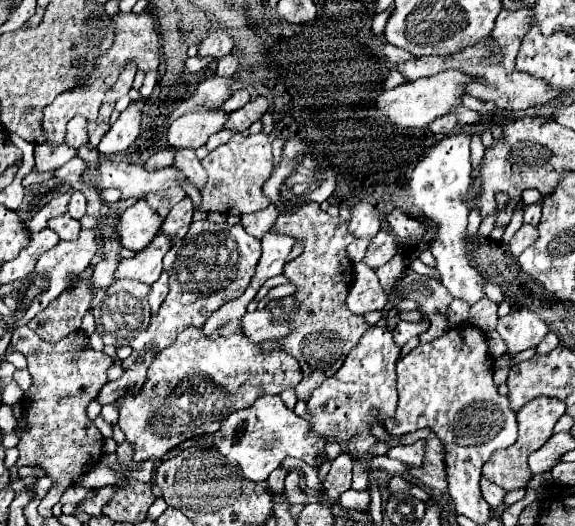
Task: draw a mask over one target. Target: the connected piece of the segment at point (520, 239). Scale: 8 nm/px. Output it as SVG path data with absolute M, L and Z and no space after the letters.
M522 225L516 233L514 233L514 237L510 239L510 251L512 251L512 255L520 255L526 247L530 247L534 241L538 239L538 227L536 225Z

